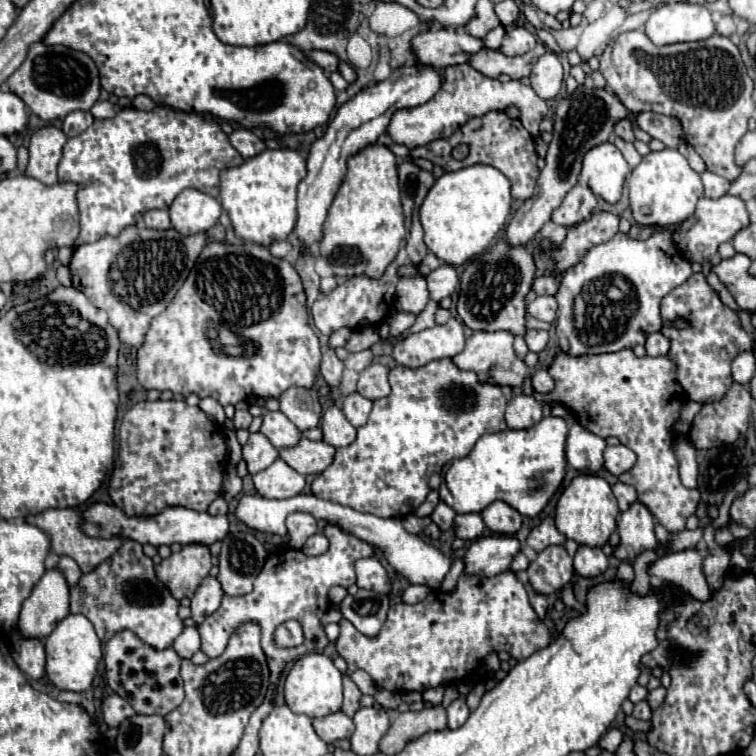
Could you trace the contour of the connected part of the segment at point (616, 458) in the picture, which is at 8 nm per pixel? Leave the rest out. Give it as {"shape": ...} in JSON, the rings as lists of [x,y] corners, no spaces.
{"shape":[[[615,445],[605,449],[605,469],[613,475],[621,475],[629,471],[635,463],[635,453],[625,445]]]}

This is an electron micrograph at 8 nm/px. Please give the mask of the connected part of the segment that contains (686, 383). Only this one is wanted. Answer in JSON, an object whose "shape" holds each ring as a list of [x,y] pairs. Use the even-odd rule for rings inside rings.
{"shape":[[[693,273],[683,285],[673,289],[661,301],[661,317],[667,323],[675,323],[679,319],[687,321],[687,327],[663,327],[663,333],[671,339],[671,349],[667,353],[669,359],[677,363],[679,383],[689,395],[691,401],[711,403],[719,401],[727,389],[733,385],[731,379],[731,363],[741,351],[751,351],[751,337],[741,329],[739,317],[727,305],[719,301],[703,273]]]}

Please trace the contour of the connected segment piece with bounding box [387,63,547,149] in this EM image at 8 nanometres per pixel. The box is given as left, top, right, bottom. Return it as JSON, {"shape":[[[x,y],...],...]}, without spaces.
{"shape":[[[467,63],[455,65],[455,67],[445,69],[445,81],[441,85],[441,91],[425,105],[397,111],[391,119],[387,133],[395,143],[401,143],[401,145],[413,149],[419,145],[427,145],[435,139],[449,139],[469,119],[483,117],[489,111],[501,111],[507,105],[515,105],[521,109],[521,115],[527,117],[527,131],[537,139],[539,137],[539,123],[547,115],[547,105],[541,97],[535,95],[535,91],[529,85],[523,85],[521,81],[501,83],[499,79],[485,77],[483,73],[475,71]]]}

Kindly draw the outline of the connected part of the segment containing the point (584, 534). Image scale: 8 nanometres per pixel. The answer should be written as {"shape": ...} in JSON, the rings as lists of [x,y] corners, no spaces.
{"shape":[[[577,475],[571,485],[561,493],[555,511],[557,529],[567,539],[573,539],[579,545],[587,547],[603,547],[609,541],[611,533],[617,529],[617,517],[619,507],[611,493],[611,485],[599,475]]]}

